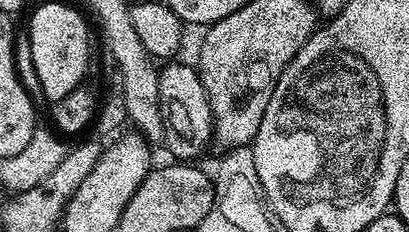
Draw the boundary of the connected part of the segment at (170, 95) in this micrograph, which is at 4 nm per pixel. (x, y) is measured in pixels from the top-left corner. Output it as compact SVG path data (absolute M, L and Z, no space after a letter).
M171 62L159 68L159 113L163 119L162 143L179 162L195 162L213 140L213 121L209 98L194 67Z

